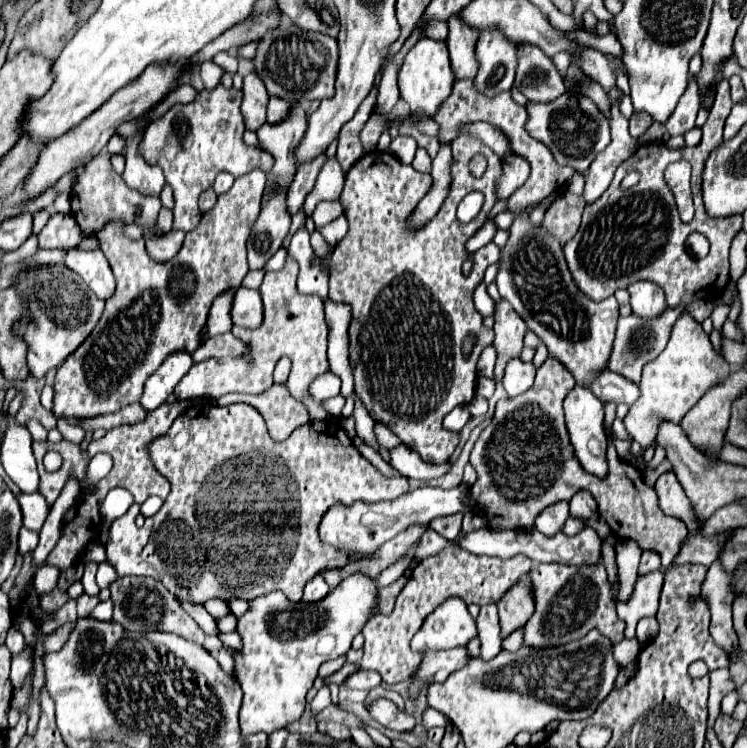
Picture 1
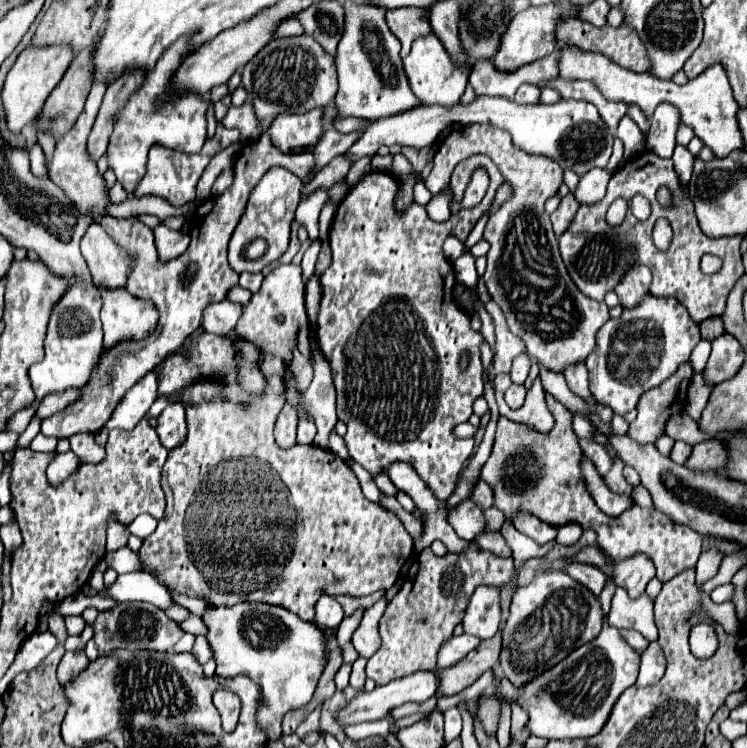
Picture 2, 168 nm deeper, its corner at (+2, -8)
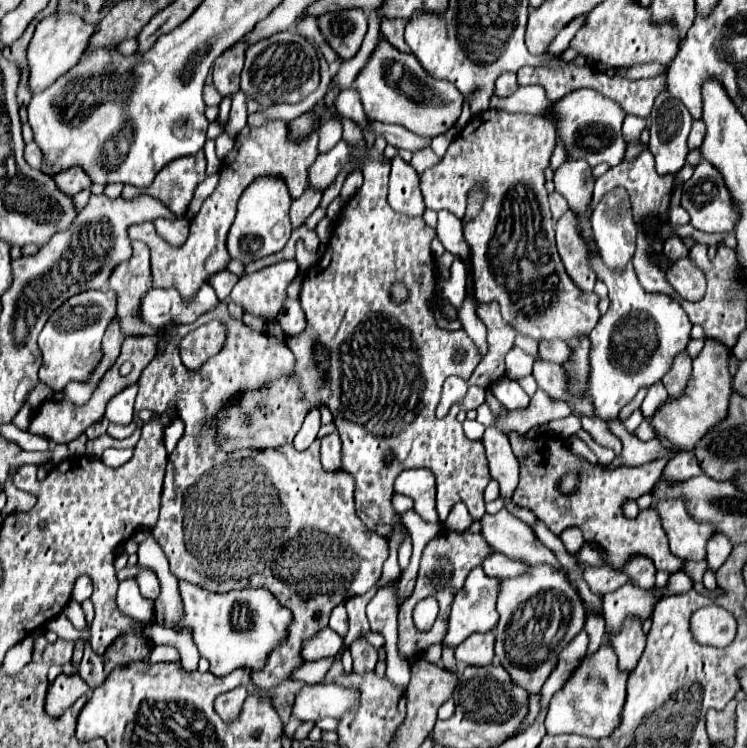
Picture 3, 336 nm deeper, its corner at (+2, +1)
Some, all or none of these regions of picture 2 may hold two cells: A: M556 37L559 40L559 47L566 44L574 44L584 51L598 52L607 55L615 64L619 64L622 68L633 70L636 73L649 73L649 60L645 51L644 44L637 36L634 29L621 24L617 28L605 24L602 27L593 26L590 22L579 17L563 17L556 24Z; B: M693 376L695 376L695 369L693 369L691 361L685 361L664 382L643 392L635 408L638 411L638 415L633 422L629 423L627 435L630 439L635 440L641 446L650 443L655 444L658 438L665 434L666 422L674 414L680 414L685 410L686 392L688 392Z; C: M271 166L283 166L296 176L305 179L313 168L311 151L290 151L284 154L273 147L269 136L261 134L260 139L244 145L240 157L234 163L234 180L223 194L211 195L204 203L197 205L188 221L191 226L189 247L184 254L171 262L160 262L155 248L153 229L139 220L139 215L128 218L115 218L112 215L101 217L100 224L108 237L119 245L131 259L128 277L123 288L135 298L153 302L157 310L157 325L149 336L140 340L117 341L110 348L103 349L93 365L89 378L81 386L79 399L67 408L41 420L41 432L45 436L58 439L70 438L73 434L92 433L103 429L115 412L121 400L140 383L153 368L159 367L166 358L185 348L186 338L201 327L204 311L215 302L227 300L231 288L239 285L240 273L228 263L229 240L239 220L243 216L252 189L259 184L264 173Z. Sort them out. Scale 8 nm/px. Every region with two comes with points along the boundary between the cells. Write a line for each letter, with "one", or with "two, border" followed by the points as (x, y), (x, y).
A: one
B: one
C: one

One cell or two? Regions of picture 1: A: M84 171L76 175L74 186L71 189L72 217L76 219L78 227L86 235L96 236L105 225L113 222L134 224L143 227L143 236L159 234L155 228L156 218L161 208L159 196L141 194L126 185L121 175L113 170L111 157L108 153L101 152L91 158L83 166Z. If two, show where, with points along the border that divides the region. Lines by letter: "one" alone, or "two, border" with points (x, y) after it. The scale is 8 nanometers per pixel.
A: one

